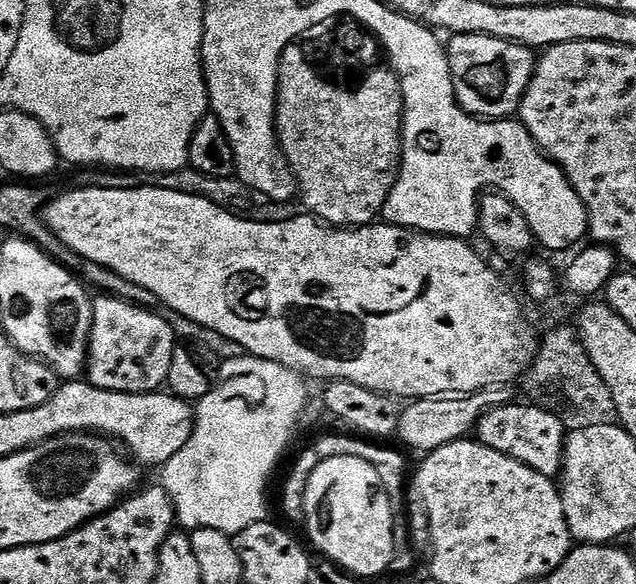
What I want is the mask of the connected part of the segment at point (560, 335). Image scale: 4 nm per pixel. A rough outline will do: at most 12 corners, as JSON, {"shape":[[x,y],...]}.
{"shape":[[570,324],[542,338],[531,375],[559,385],[580,426],[619,425]]}

